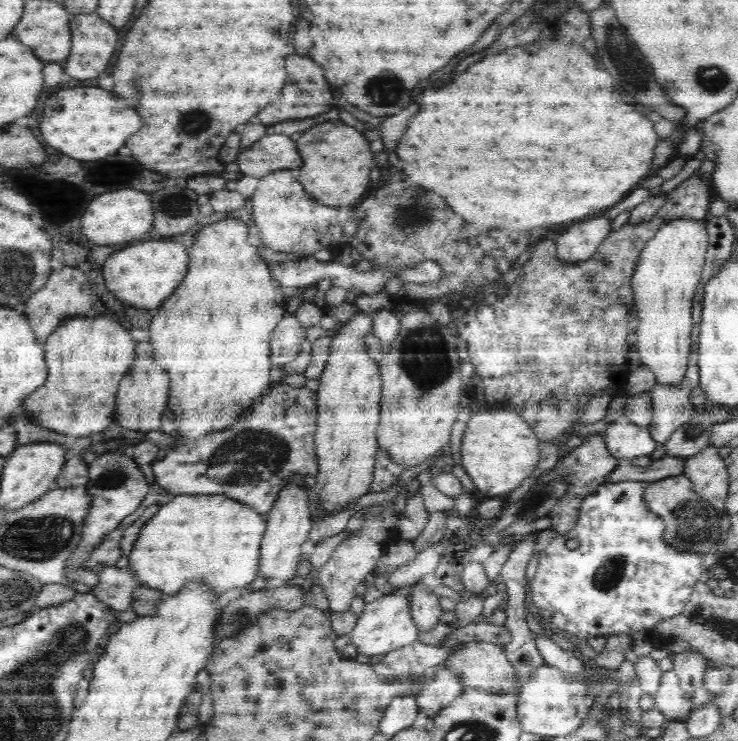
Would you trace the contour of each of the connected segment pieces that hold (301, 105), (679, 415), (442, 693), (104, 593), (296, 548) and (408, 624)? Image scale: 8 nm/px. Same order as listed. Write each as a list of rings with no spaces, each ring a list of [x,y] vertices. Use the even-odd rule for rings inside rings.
[[[288,56],[286,58],[286,86],[282,88],[282,94],[278,96],[276,102],[272,102],[268,108],[260,110],[256,114],[260,124],[276,124],[284,120],[296,120],[296,118],[308,118],[308,116],[318,116],[328,112],[334,106],[334,92],[330,92],[328,82],[324,78],[324,72],[320,72],[320,66],[302,56]]]
[[[696,350],[690,356],[690,364],[685,369],[685,376],[678,383],[656,384],[650,390],[652,397],[652,422],[648,427],[652,439],[664,444],[671,438],[672,432],[678,430],[679,426],[689,424],[695,410],[695,406],[690,400],[691,390],[699,387],[699,366],[696,360]]]
[[[441,669],[433,674],[433,677],[424,684],[424,688],[420,688],[420,692],[416,694],[419,713],[433,719],[464,690],[466,688],[457,682],[456,674]]]
[[[130,566],[126,568],[106,567],[97,577],[98,586],[83,590],[90,592],[115,612],[133,610],[134,592],[146,587]]]
[[[287,488],[279,492],[275,506],[266,513],[266,532],[260,544],[260,556],[257,557],[260,576],[264,578],[280,578],[288,580],[294,576],[298,568],[298,560],[302,556],[302,544],[308,540],[312,530],[310,514],[310,498],[304,488]]]
[[[384,595],[374,602],[365,604],[364,612],[358,618],[356,627],[351,630],[351,644],[357,652],[369,657],[386,655],[417,641],[419,634],[415,626],[409,598],[404,595]]]

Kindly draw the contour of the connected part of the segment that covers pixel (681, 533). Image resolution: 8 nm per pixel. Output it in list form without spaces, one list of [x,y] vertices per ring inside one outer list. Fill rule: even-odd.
[[[684,474],[647,483],[644,504],[663,522],[664,542],[668,543],[672,550],[692,551],[703,555],[718,538],[718,510],[693,489],[692,481]]]

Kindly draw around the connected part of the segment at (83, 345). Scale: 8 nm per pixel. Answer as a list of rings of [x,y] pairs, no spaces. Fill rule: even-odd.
[[[110,316],[74,317],[62,323],[46,344],[48,380],[28,396],[26,410],[34,420],[50,430],[70,436],[90,436],[102,432],[114,412],[114,392],[136,356],[132,354],[130,332]]]

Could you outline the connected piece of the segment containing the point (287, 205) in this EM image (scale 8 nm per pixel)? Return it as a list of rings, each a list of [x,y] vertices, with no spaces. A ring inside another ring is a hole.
[[[290,169],[270,172],[268,175],[258,179],[257,187],[251,196],[253,221],[260,236],[263,246],[266,246],[270,251],[276,252],[300,252],[300,254],[312,254],[316,250],[328,248],[332,246],[338,238],[342,238],[342,228],[340,226],[332,226],[330,222],[336,220],[336,212],[330,205],[320,203],[314,199],[303,188],[303,185],[298,179],[297,172],[290,172]]]

